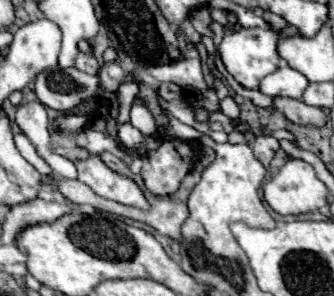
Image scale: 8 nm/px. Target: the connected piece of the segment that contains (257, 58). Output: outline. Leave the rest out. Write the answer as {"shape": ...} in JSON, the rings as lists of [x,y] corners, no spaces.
{"shape":[[[242,28],[242,30],[236,30],[236,32],[228,34],[228,36],[224,36],[222,42],[220,42],[220,46],[216,50],[218,50],[218,54],[220,54],[222,64],[226,66],[226,70],[244,88],[258,90],[260,80],[266,74],[272,74],[274,70],[278,70],[278,66],[280,66],[280,56],[276,52],[278,38],[280,36],[274,30],[268,30],[268,28]]]}

